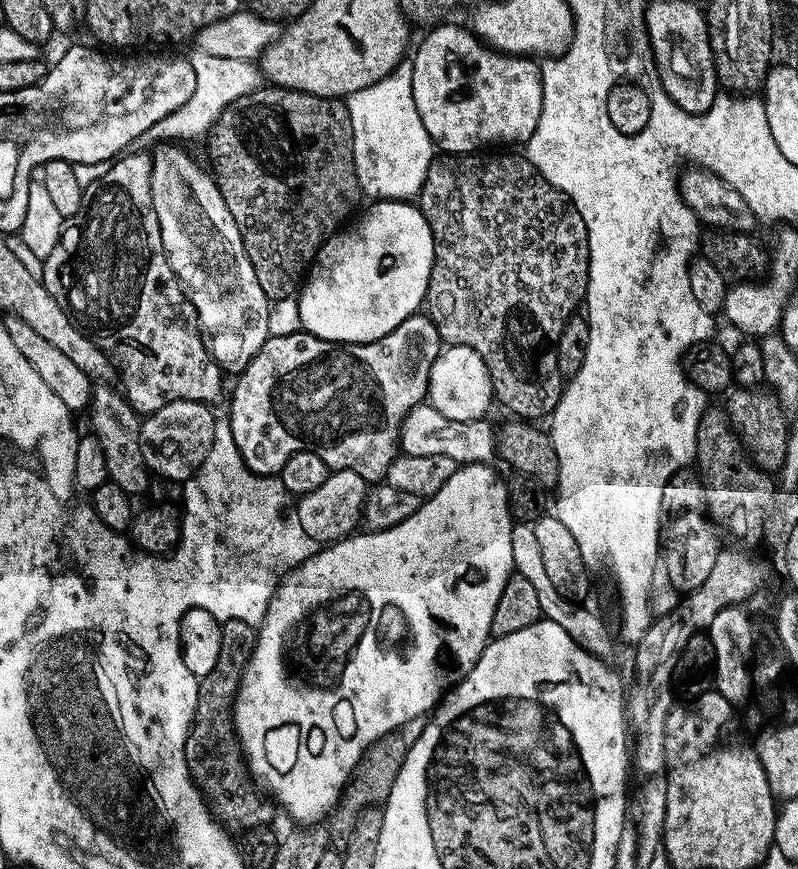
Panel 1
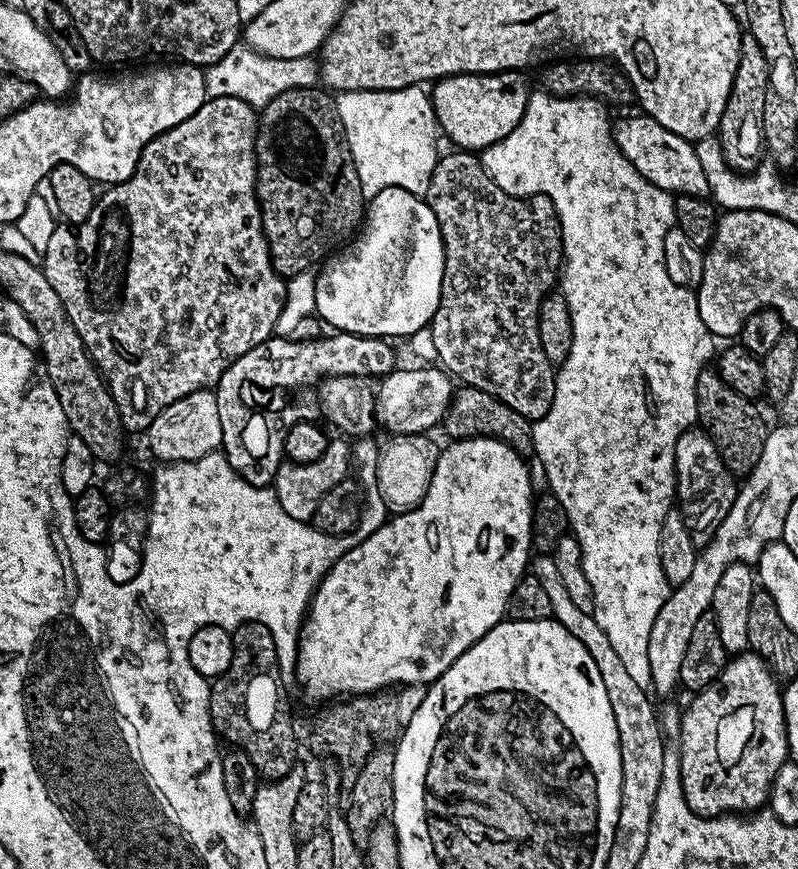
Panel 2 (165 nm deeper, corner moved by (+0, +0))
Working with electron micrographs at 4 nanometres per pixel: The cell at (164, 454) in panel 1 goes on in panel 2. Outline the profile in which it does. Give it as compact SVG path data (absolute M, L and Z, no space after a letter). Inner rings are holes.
M198 389L166 406L148 427L146 438L148 448L157 456L157 461L169 464L199 462L206 454L217 451L222 445L222 422L218 419L215 391Z

